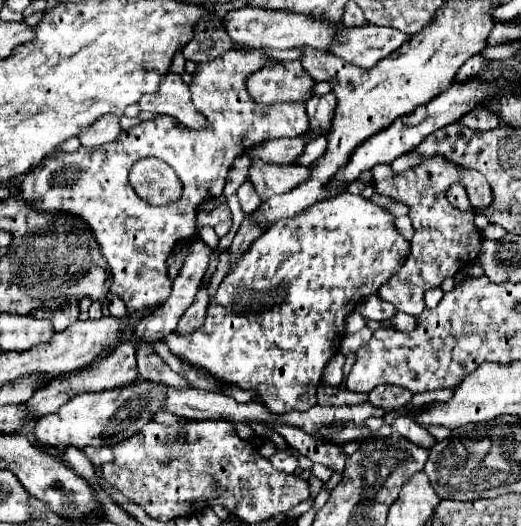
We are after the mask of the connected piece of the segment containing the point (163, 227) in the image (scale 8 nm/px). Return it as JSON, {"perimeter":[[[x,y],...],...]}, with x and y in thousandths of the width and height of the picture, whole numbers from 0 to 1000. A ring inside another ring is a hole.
{"perimeter":[[[443,95],[432,106],[401,122],[382,122],[363,167],[367,167],[367,186],[370,186],[378,213],[390,217],[401,232],[401,243],[390,251],[347,247],[340,243],[340,232],[328,221],[305,221],[298,228],[282,228],[282,232],[271,232],[267,240],[240,247],[228,259],[228,266],[217,274],[202,274],[182,285],[152,281],[140,293],[109,289],[94,304],[86,304],[79,319],[60,323],[56,331],[44,335],[40,376],[52,384],[52,392],[60,392],[71,403],[125,403],[132,411],[159,414],[171,437],[179,437],[186,464],[194,468],[194,483],[205,490],[205,502],[217,517],[213,555],[236,567],[248,593],[282,589],[282,586],[298,589],[305,578],[313,578],[324,567],[328,532],[321,529],[321,490],[332,479],[332,468],[347,460],[347,452],[363,452],[363,445],[378,437],[374,399],[382,395],[382,388],[424,373],[432,338],[436,338],[436,327],[447,304],[463,297],[466,289],[474,289],[482,278],[493,278],[512,266],[528,266],[528,262],[543,262],[543,259],[574,259],[593,243],[593,224],[589,224],[582,194],[497,202],[478,186],[478,175],[470,167],[474,144],[512,125],[516,118],[520,114],[512,114],[501,95],[486,95],[486,99]],[[282,297],[298,297],[321,308],[347,338],[351,373],[340,384],[328,384],[321,392],[290,392],[255,365],[248,338],[244,338],[248,323],[263,304],[282,300]]]}

